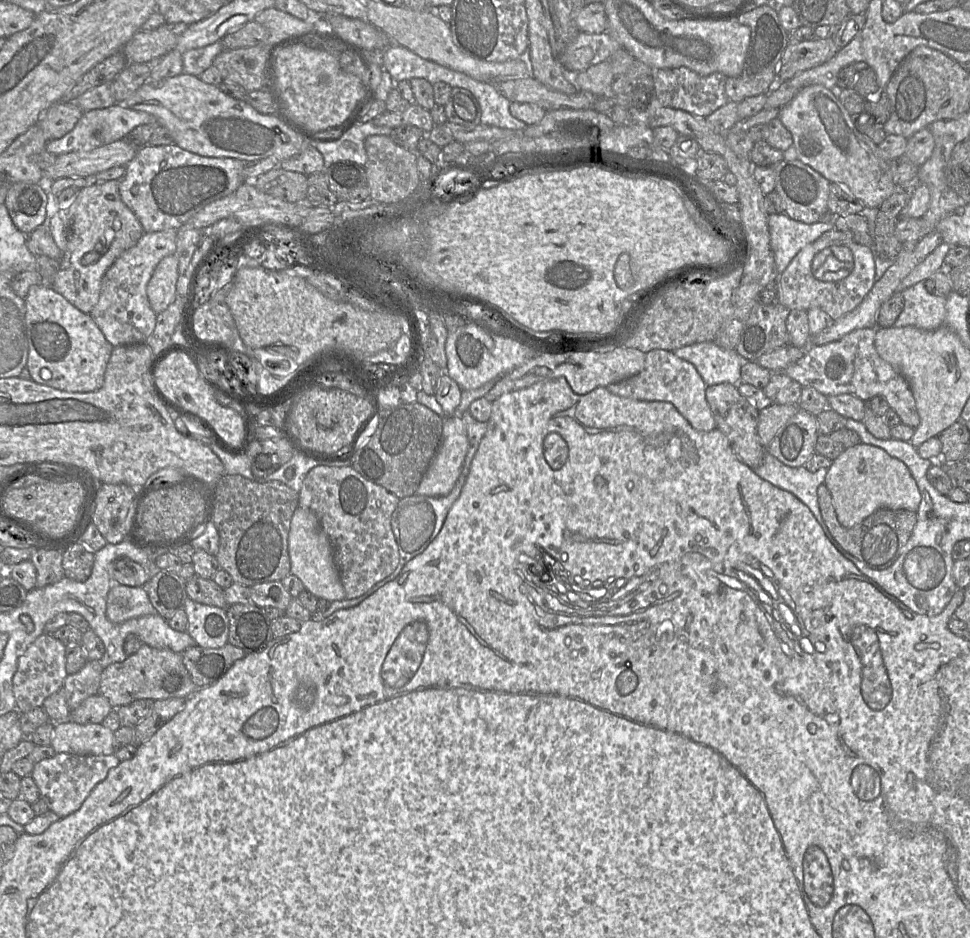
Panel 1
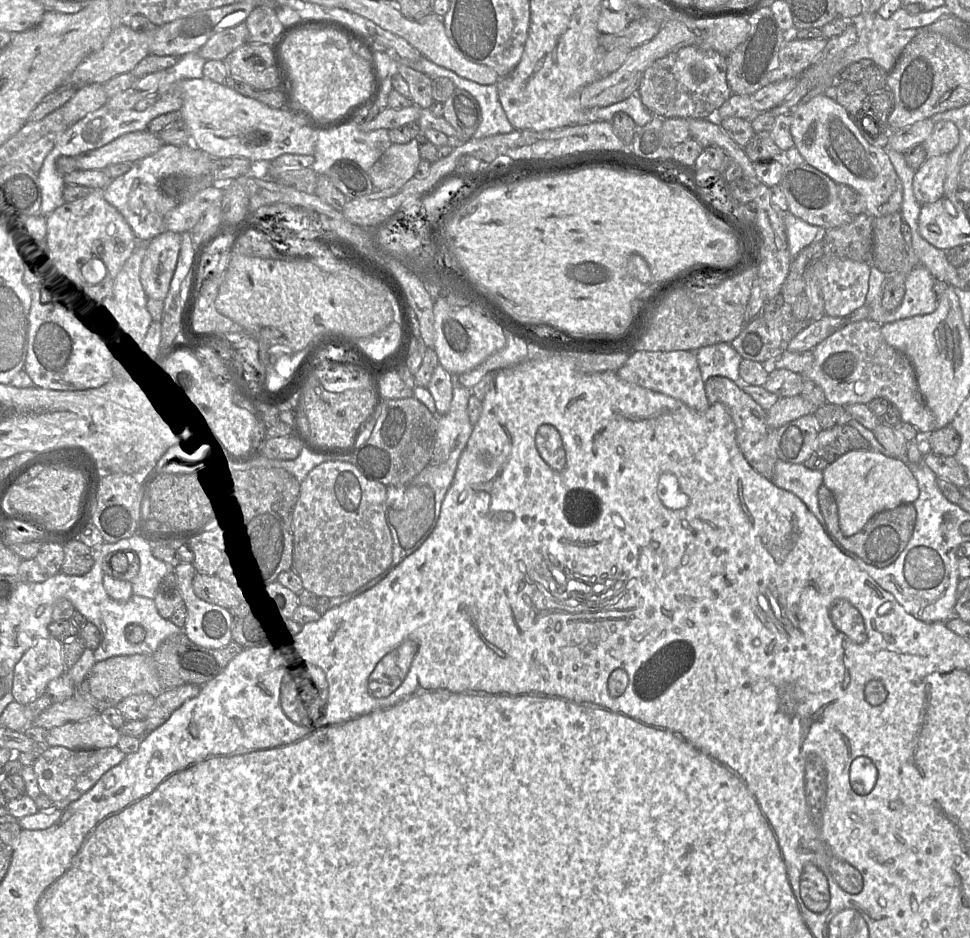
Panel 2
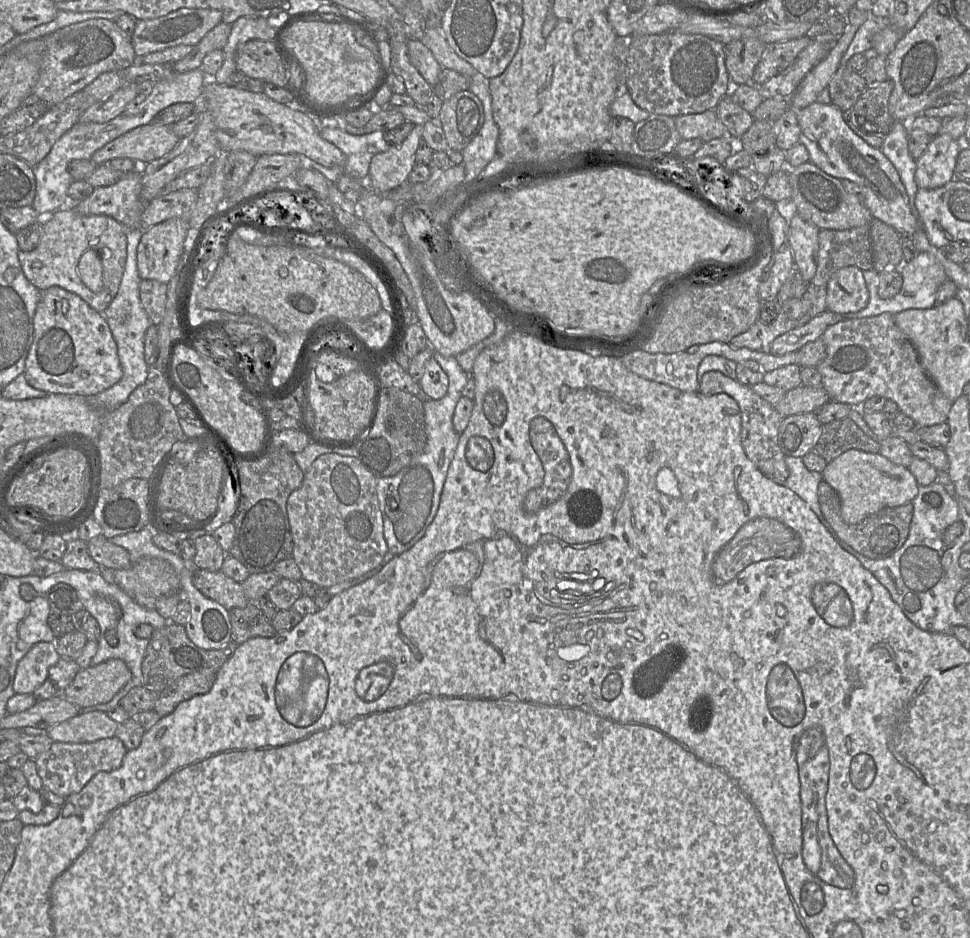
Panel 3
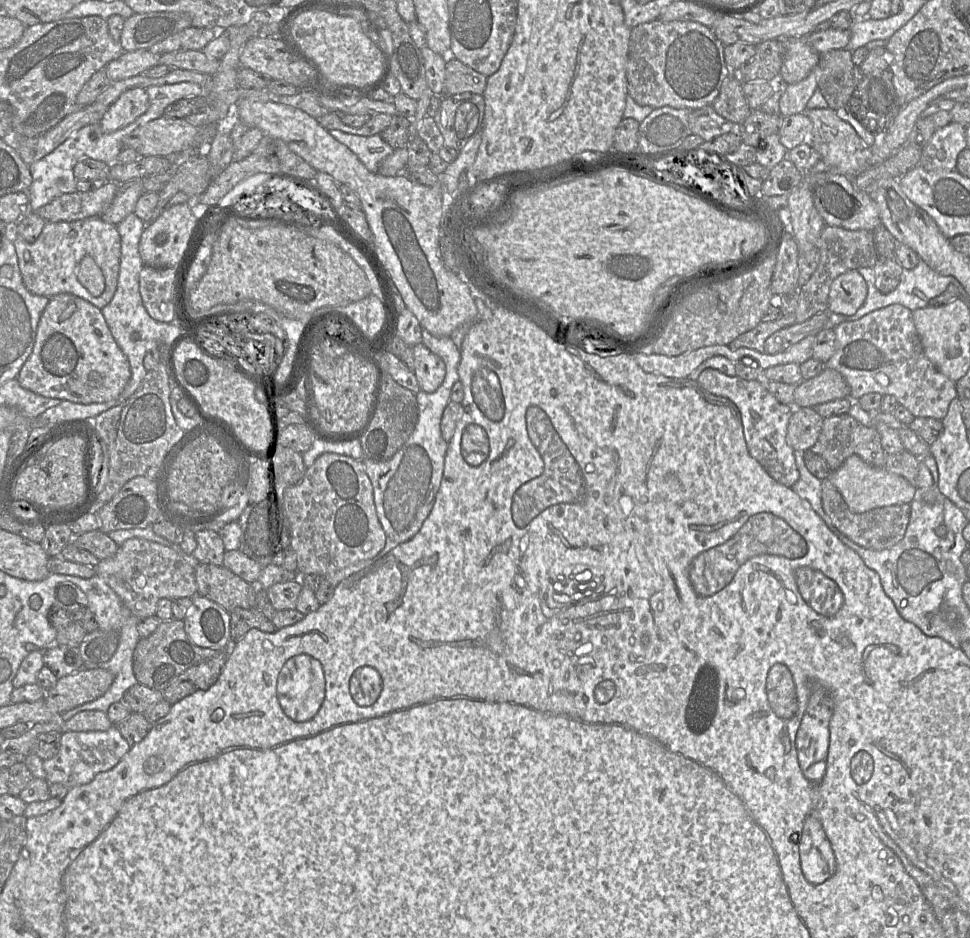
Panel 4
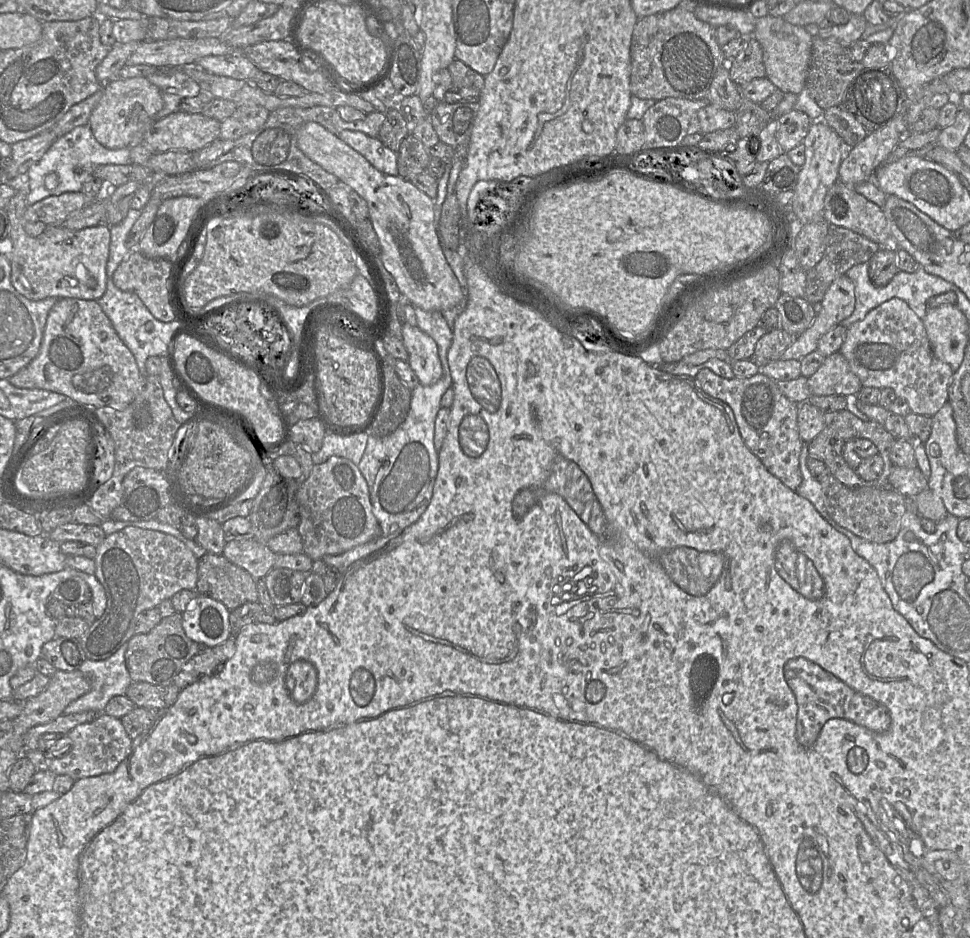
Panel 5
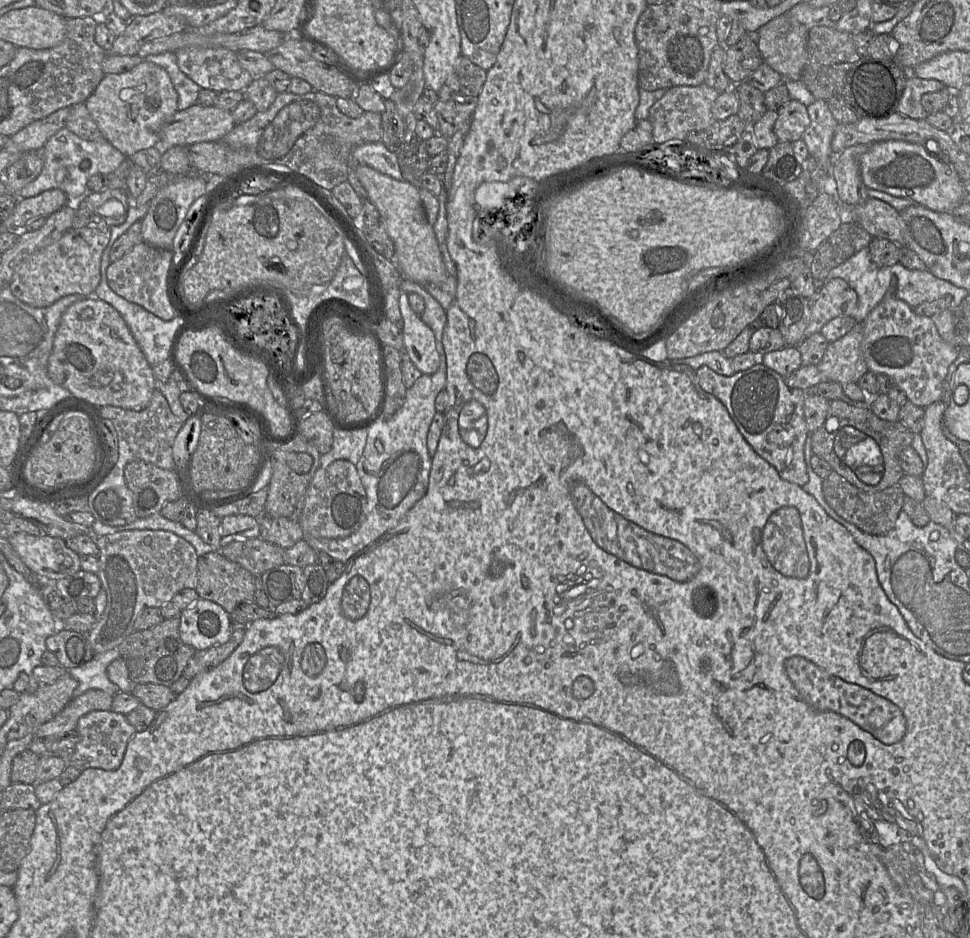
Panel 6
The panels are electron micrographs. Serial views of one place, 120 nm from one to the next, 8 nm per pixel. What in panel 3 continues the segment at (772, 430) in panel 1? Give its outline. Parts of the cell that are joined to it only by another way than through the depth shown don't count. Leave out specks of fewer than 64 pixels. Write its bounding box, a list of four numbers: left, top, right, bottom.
[774,385,830,416]

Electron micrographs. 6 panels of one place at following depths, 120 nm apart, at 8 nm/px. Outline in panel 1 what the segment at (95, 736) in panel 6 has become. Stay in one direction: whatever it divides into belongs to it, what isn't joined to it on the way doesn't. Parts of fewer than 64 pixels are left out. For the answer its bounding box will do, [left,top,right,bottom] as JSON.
[31,753,119,818]

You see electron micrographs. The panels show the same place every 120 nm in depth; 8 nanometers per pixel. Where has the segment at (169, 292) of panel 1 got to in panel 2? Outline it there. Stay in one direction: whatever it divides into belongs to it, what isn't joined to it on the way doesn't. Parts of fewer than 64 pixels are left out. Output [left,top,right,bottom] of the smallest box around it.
[140,231,181,300]

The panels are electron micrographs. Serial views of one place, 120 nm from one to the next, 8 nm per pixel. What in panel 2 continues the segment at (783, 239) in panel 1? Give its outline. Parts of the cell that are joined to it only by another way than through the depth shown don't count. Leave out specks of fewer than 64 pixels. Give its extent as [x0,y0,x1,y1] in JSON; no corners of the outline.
[782,211,827,261]

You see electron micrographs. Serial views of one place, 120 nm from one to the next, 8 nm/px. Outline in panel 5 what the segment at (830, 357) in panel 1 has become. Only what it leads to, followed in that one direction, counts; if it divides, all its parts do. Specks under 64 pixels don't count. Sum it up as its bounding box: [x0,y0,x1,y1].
[839,298,953,417]

